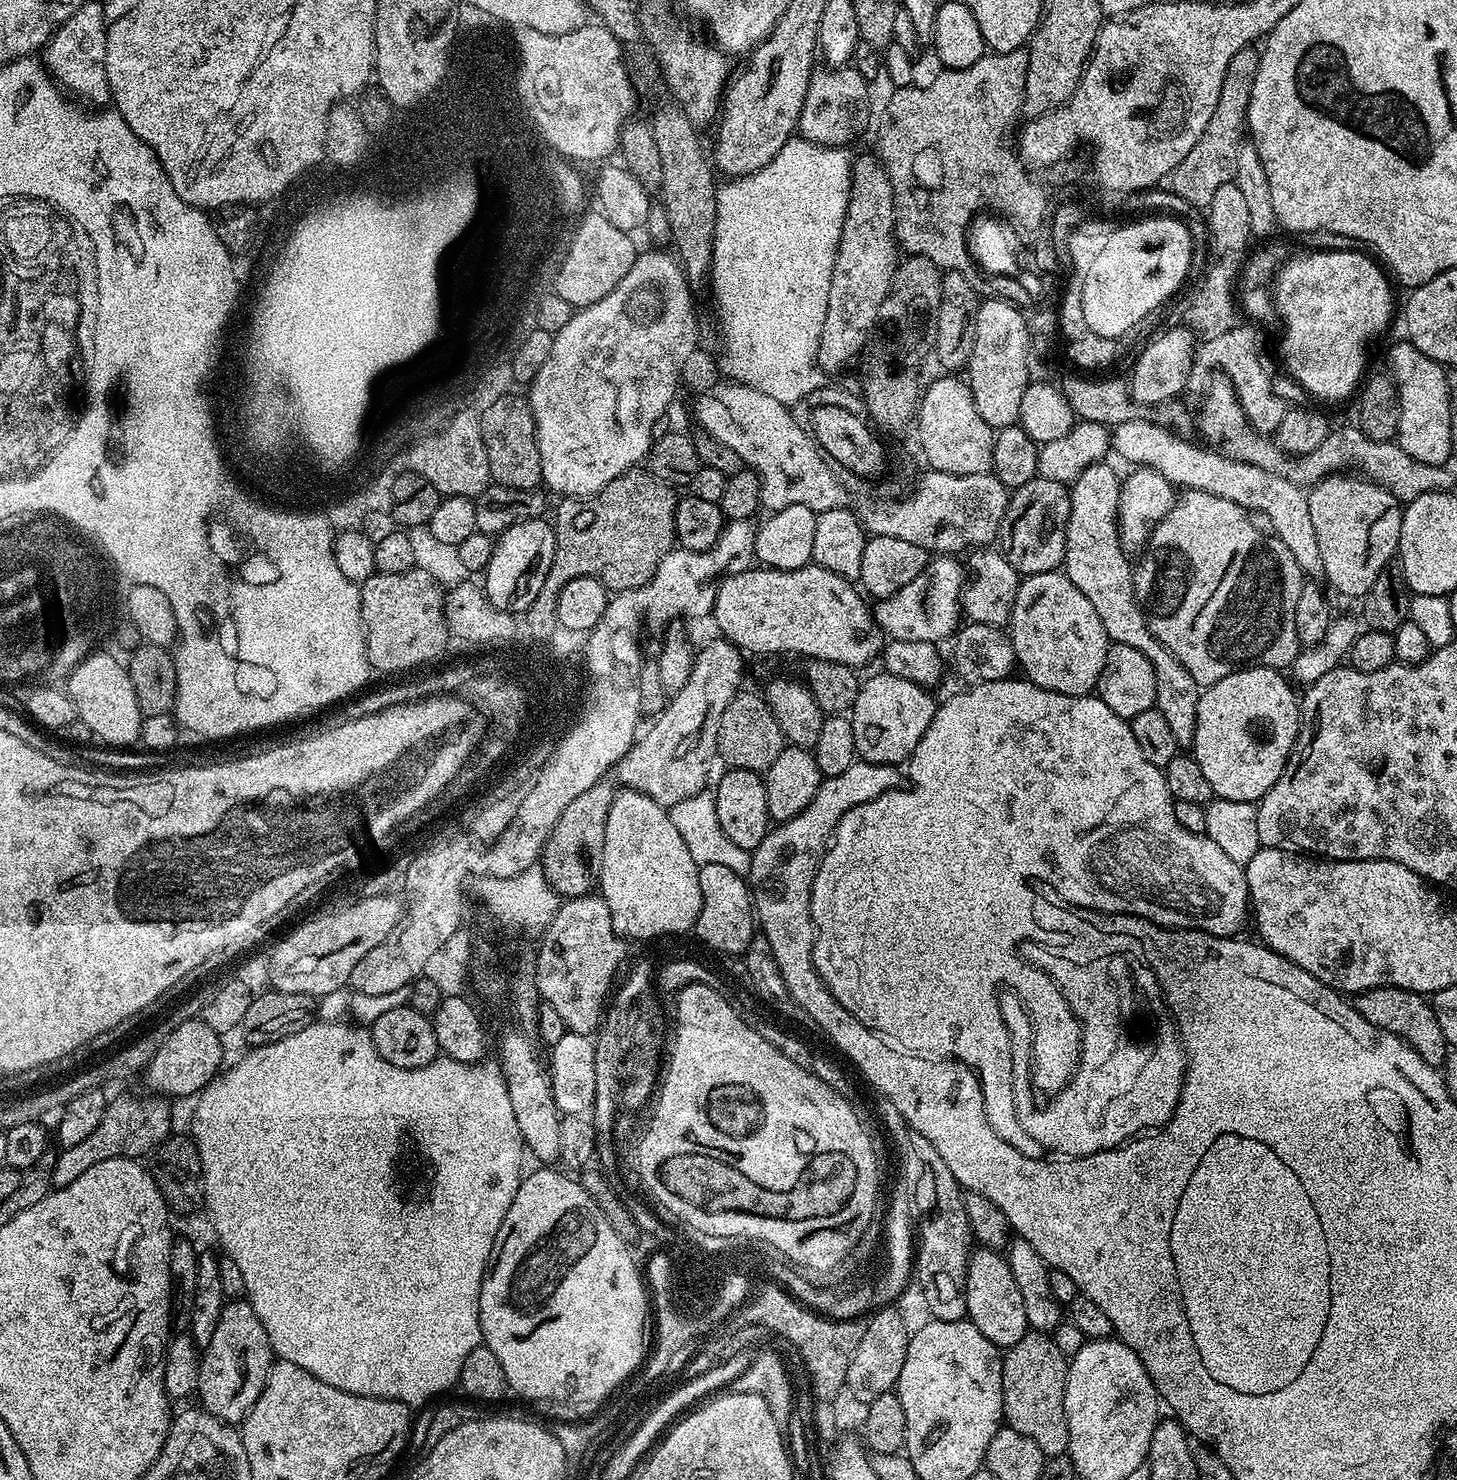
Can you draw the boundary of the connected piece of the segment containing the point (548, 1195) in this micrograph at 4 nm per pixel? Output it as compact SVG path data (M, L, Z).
M540 1166L537 1167L537 1172L532 1172L521 1179L518 1186L518 1194L514 1194L514 1202L510 1202L510 1210L506 1210L506 1218L502 1218L502 1226L498 1230L498 1238L494 1242L494 1250L492 1251L492 1258L490 1267L482 1282L482 1290L480 1291L480 1335L482 1337L483 1347L494 1350L494 1354L498 1358L498 1363L502 1366L502 1371L506 1374L506 1382L509 1389L513 1393L517 1392L520 1396L525 1396L528 1400L569 1400L575 1406L589 1404L594 1398L604 1396L604 1392L608 1392L608 1388L612 1388L612 1384L616 1384L616 1380L620 1380L620 1376L624 1376L624 1372L628 1372L628 1368L638 1366L645 1363L646 1350L644 1352L644 1327L649 1327L650 1324L650 1296L646 1291L645 1281L642 1279L642 1272L636 1269L636 1264L632 1261L629 1245L624 1243L622 1238L618 1238L618 1234L614 1234L614 1226L610 1226L610 1222L606 1222L606 1214L602 1214L602 1210L598 1210L598 1202L594 1202L594 1198L590 1198L590 1194L586 1192L580 1184L579 1179L573 1178L571 1180L563 1171L555 1172L555 1167Z

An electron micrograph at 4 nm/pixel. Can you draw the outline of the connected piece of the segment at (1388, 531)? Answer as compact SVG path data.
M1333 474L1311 485L1308 492L1310 518L1314 522L1314 538L1318 538L1318 550L1322 550L1323 579L1329 580L1344 596L1362 598L1374 586L1374 578L1397 555L1400 547L1400 531L1404 510L1402 502L1394 498L1382 486L1356 474Z

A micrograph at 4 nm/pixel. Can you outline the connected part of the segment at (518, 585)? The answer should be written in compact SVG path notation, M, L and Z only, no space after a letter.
M544 518L523 520L495 537L494 554L482 573L482 587L493 608L500 612L527 613L534 598L538 598L556 549L556 529L546 521Z

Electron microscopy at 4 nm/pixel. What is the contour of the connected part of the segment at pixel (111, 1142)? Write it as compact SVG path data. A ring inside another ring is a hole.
M122 1094L109 1101L102 1120L94 1128L93 1134L78 1142L77 1146L61 1149L53 1172L53 1187L65 1188L79 1175L100 1162L110 1158L141 1159L154 1152L160 1143L171 1135L169 1101L158 1096L138 1100L130 1094Z

